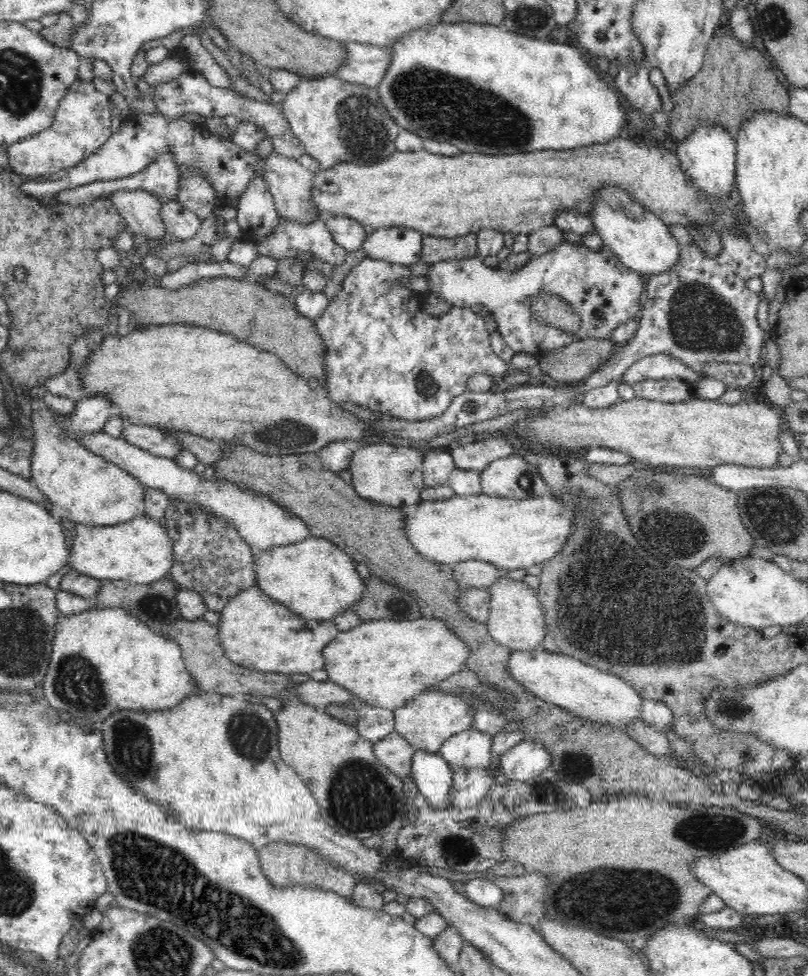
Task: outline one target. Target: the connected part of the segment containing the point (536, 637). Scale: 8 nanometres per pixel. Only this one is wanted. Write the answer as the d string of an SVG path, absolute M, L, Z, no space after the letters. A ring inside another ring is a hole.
M508 576L498 577L489 586L490 612L487 620L490 635L510 647L510 650L532 650L541 645L545 635L545 616L542 599L538 597L538 589L528 586L524 580L514 580Z

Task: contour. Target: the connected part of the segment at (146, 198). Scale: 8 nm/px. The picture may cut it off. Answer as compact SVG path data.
M145 191L117 193L110 199L124 215L128 230L134 234L148 236L152 245L169 238L170 232L162 217L163 199Z

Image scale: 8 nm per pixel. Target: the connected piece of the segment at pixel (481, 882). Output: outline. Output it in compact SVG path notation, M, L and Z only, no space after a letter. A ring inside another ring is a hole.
M482 876L470 880L465 885L465 895L474 905L488 911L501 912L505 900L504 892L490 878Z

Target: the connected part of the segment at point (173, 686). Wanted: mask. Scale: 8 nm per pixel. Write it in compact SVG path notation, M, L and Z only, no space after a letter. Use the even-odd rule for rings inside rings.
M91 606L87 611L60 615L54 625L53 651L44 676L44 696L67 717L98 722L108 718L114 710L164 710L178 704L195 688L178 642L150 628L124 607Z

